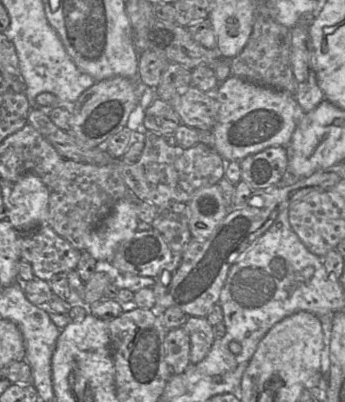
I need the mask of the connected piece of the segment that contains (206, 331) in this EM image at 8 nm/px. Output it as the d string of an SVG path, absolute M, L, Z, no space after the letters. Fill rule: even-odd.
M191 316L183 328L190 338L190 362L198 364L207 356L215 341L212 325L206 317Z

